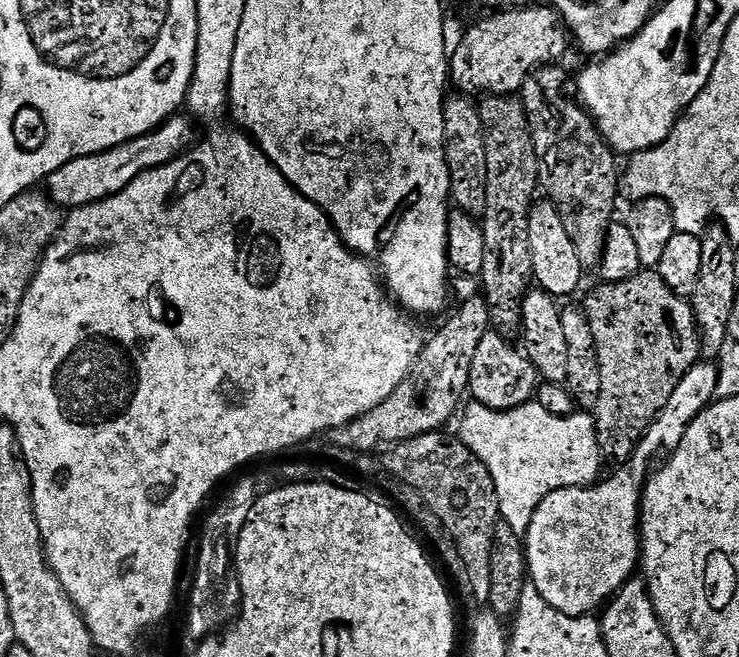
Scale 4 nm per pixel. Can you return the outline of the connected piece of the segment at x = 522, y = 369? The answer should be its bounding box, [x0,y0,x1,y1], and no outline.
[468,330,538,408]

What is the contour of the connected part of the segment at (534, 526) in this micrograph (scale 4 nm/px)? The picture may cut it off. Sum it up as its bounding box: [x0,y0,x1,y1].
[526,362,716,617]

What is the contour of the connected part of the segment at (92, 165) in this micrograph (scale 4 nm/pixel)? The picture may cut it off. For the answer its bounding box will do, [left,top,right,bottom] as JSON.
[46,114,189,210]

